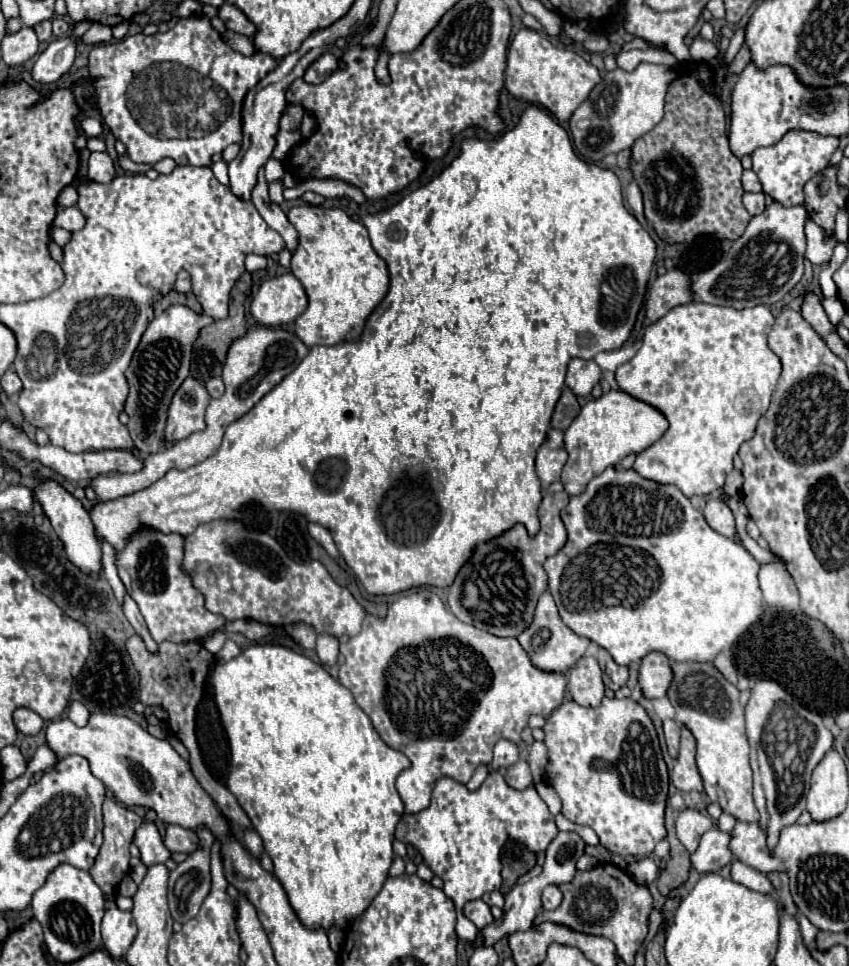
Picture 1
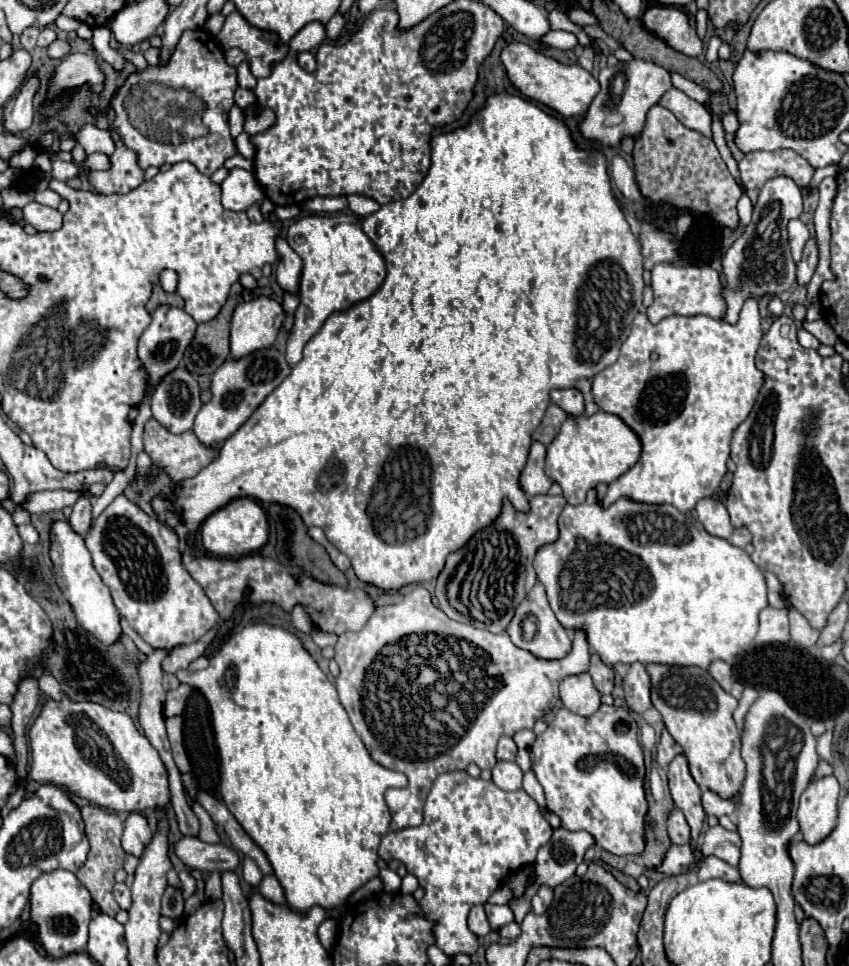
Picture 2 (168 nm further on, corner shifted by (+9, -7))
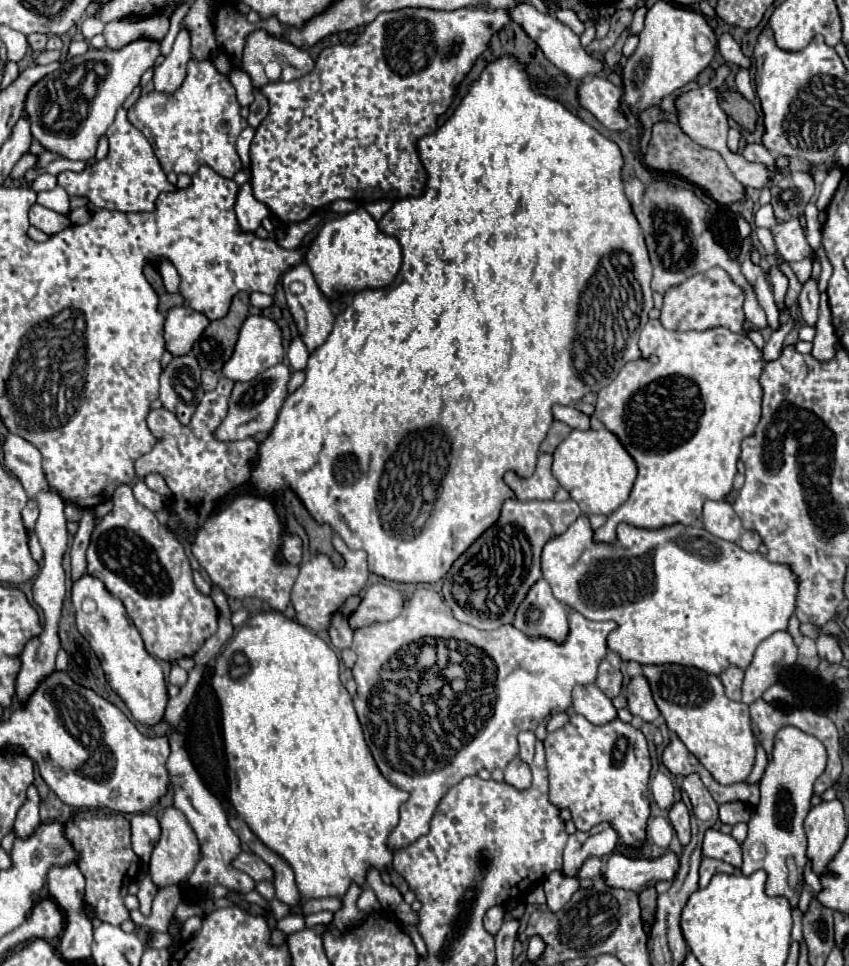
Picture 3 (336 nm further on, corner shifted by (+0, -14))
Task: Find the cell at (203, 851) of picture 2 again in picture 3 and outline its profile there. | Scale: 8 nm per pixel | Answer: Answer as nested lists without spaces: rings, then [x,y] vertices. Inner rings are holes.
[[[240,853],[236,859],[232,859],[232,867],[238,871],[244,871],[254,881],[272,881],[272,869],[254,853]]]

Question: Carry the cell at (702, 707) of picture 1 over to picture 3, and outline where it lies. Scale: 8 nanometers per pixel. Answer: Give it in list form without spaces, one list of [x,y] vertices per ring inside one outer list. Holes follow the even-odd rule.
[[[644,665],[644,677],[652,687],[654,701],[674,731],[692,755],[710,771],[720,785],[746,781],[754,767],[756,739],[750,729],[748,705],[730,701],[724,695],[720,677],[682,665]]]

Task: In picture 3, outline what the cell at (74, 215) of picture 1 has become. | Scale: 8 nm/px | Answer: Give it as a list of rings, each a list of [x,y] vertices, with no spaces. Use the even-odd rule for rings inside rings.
[[[34,205],[30,209],[30,225],[44,231],[46,235],[54,235],[54,233],[60,233],[62,229],[66,229],[70,225],[70,221],[66,215],[54,213],[42,205]]]

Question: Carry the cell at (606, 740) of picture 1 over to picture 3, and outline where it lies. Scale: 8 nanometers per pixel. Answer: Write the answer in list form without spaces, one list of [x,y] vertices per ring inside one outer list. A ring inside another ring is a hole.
[[[574,713],[562,729],[548,733],[544,751],[550,777],[550,803],[554,803],[558,809],[568,809],[578,831],[588,831],[598,823],[610,823],[626,845],[640,847],[646,841],[646,823],[650,817],[650,801],[646,795],[652,763],[640,729],[620,721],[618,717],[606,725],[592,725],[582,715]]]

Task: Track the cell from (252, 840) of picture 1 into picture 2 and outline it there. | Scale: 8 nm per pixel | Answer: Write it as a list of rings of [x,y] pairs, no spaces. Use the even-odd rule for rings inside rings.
[[[245,858],[245,860],[243,860],[243,878],[245,878],[245,882],[251,884],[251,886],[259,886],[259,882],[261,882],[261,878],[263,878],[259,866],[257,866],[251,858]]]

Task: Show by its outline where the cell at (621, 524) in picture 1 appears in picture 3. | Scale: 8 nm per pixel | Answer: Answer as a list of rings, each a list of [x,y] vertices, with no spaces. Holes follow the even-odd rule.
[[[580,515],[564,535],[550,539],[544,545],[542,551],[542,577],[550,583],[554,597],[564,603],[566,607],[578,611],[580,615],[584,615],[590,621],[616,621],[616,629],[608,635],[608,649],[612,653],[616,653],[622,661],[636,661],[640,665],[666,665],[666,663],[676,663],[676,665],[686,665],[686,667],[696,667],[702,669],[706,673],[712,675],[720,675],[728,665],[736,665],[740,669],[746,669],[748,663],[752,661],[752,655],[756,651],[756,647],[770,637],[774,631],[786,629],[788,627],[788,619],[794,613],[794,599],[796,599],[796,577],[792,575],[792,571],[784,565],[778,563],[770,563],[766,557],[762,557],[760,553],[748,553],[742,547],[738,547],[736,543],[724,541],[714,537],[712,533],[708,533],[706,529],[698,529],[698,527],[688,527],[682,523],[674,523],[674,525],[666,525],[666,527],[658,527],[658,529],[640,529],[628,523],[620,523],[616,529],[616,541],[612,543],[596,543],[594,541],[594,529],[590,527],[590,521],[586,515]]]

